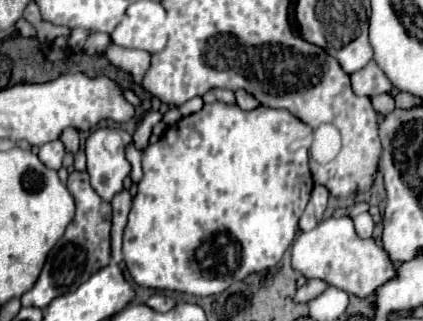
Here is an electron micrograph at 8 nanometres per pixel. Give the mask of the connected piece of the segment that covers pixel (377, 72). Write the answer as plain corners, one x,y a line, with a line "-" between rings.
371,60
365,68
351,74
351,86
357,96
377,96
389,92
393,86
387,80
385,72

